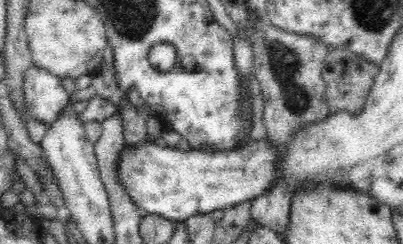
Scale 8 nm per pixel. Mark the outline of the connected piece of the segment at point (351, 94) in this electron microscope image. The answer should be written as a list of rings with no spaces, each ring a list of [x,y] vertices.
[[[342,47],[328,49],[321,72],[322,79],[326,82],[325,102],[328,105],[329,113],[338,113],[338,111],[361,113],[378,71],[378,65],[348,49]]]

